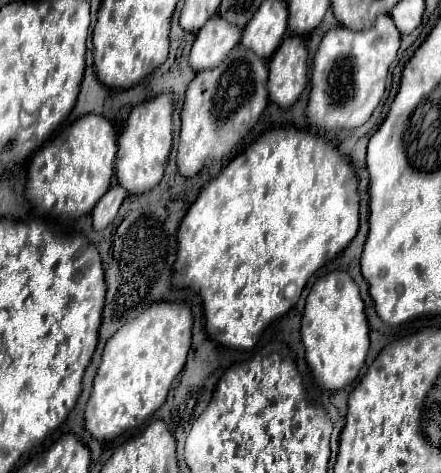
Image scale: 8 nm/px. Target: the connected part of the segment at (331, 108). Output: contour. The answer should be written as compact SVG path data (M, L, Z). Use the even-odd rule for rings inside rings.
M378 16L378 22L370 30L354 32L338 26L324 34L314 54L310 96L306 106L306 118L316 132L334 132L340 128L352 130L368 122L374 108L380 104L386 90L388 68L396 58L400 46L400 32L390 16Z

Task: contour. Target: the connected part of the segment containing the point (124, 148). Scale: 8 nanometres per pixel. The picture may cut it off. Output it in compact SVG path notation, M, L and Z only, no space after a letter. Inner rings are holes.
M160 94L152 100L146 100L132 108L128 122L118 138L118 154L116 154L116 180L128 194L144 194L158 186L162 180L168 154L172 148L172 98L170 94Z

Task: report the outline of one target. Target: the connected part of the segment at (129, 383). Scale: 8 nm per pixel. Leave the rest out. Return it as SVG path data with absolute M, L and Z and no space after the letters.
M154 304L154 308L146 308L140 312L110 344L106 344L106 352L102 354L102 364L94 378L94 388L86 402L86 430L100 442L108 442L118 438L122 432L142 426L148 416L152 416L166 400L170 384L180 374L186 364L186 354L190 350L190 336L192 336L192 312L184 304Z

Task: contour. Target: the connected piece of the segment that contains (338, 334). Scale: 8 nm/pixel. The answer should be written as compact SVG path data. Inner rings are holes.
M334 270L316 280L312 286L302 316L302 344L306 362L314 380L322 390L338 392L356 380L368 354L368 322L364 314L364 302L360 298L356 282L350 274Z

